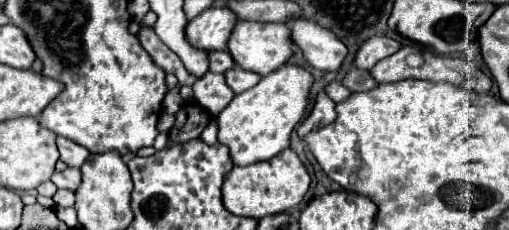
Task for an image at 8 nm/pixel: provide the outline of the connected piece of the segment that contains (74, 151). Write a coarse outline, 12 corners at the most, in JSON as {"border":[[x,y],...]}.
{"border":[[57,137],[61,161],[81,167],[87,149],[65,137]]}

